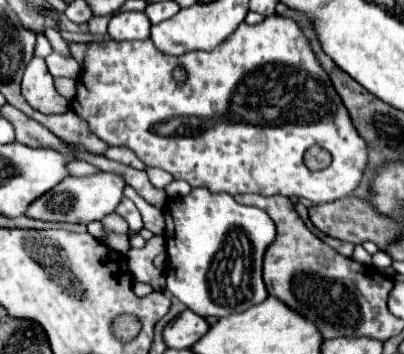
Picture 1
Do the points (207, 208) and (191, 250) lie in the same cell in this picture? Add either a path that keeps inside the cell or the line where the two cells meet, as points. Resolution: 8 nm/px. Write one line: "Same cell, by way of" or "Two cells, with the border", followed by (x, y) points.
Same cell, by way of (195, 227)

